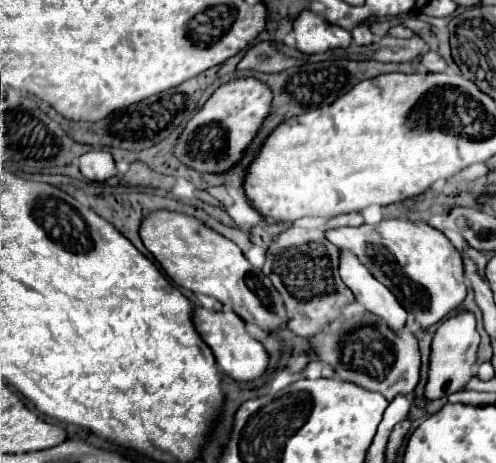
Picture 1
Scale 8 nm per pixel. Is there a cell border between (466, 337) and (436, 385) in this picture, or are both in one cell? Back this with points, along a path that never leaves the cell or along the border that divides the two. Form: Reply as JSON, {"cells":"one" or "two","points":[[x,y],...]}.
{"cells":"one","points":[[452,362]]}

